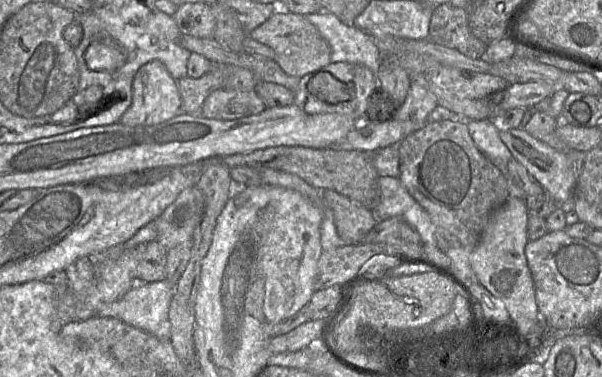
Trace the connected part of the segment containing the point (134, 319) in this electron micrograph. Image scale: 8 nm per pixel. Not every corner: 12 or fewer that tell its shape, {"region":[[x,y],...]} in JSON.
{"region":[[138,283],[98,316],[168,340],[175,292]]}

